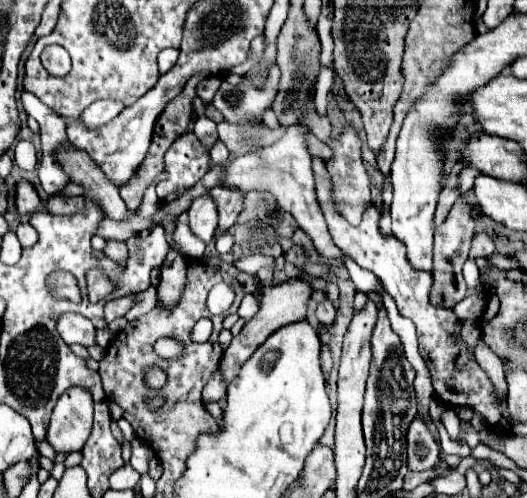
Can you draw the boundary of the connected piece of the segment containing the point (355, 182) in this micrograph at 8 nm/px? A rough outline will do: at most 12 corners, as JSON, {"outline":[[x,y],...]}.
{"outline":[[347,124],[327,142],[339,212],[357,226],[371,202],[361,140]]}

